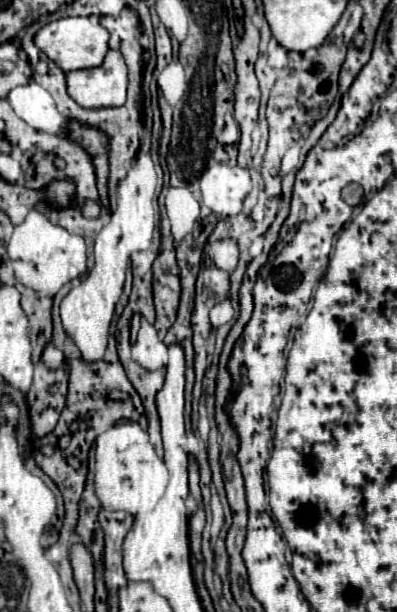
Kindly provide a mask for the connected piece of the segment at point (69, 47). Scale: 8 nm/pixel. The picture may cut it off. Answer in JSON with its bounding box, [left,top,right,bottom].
[34,17,110,73]

